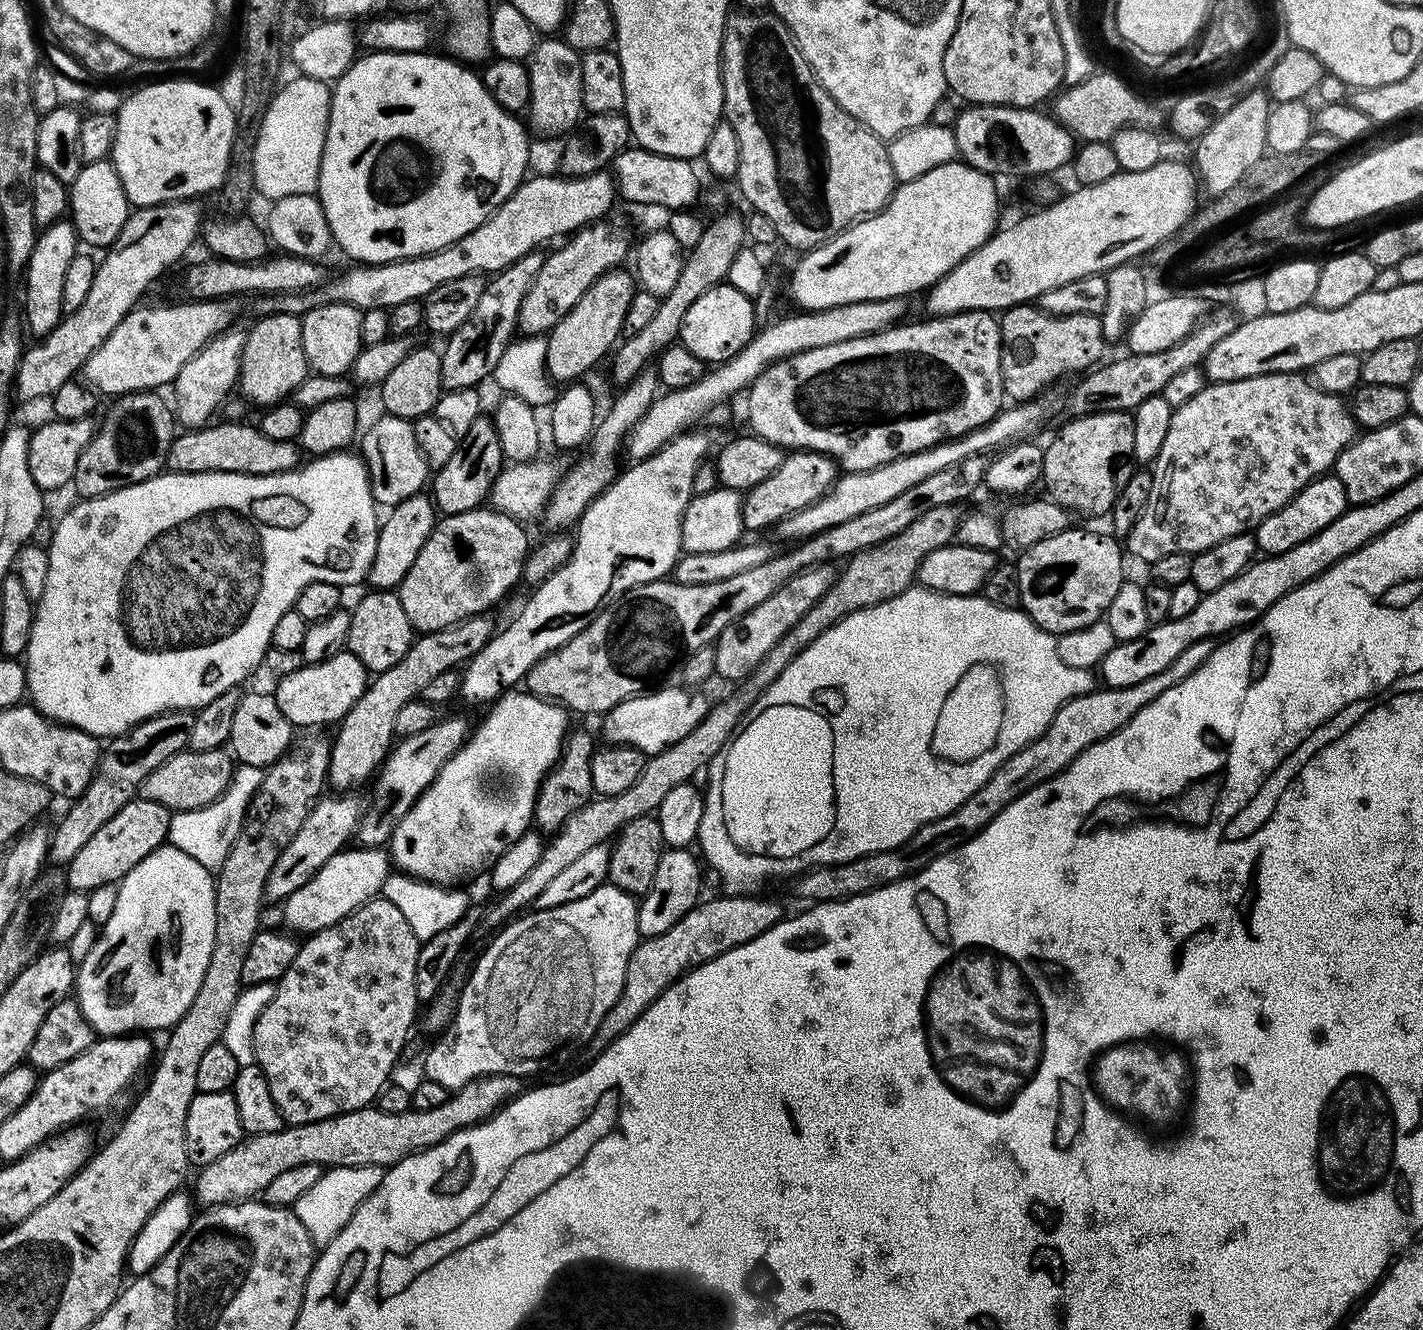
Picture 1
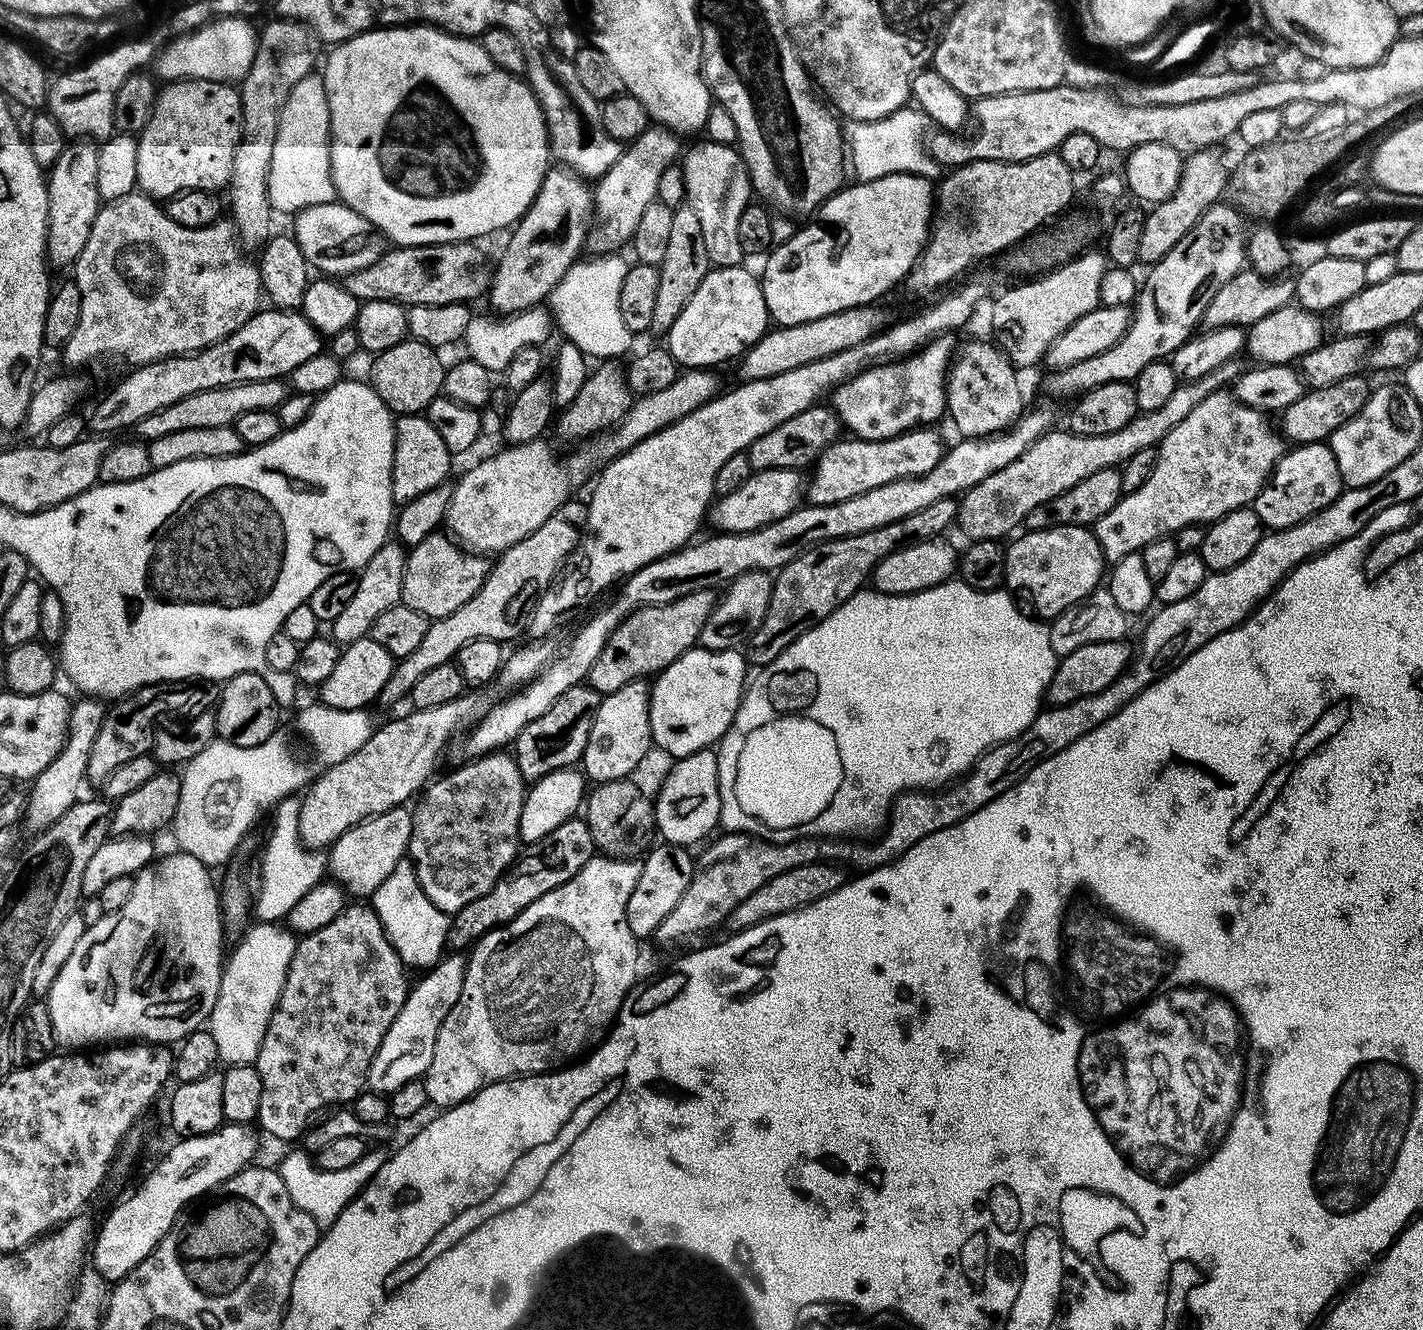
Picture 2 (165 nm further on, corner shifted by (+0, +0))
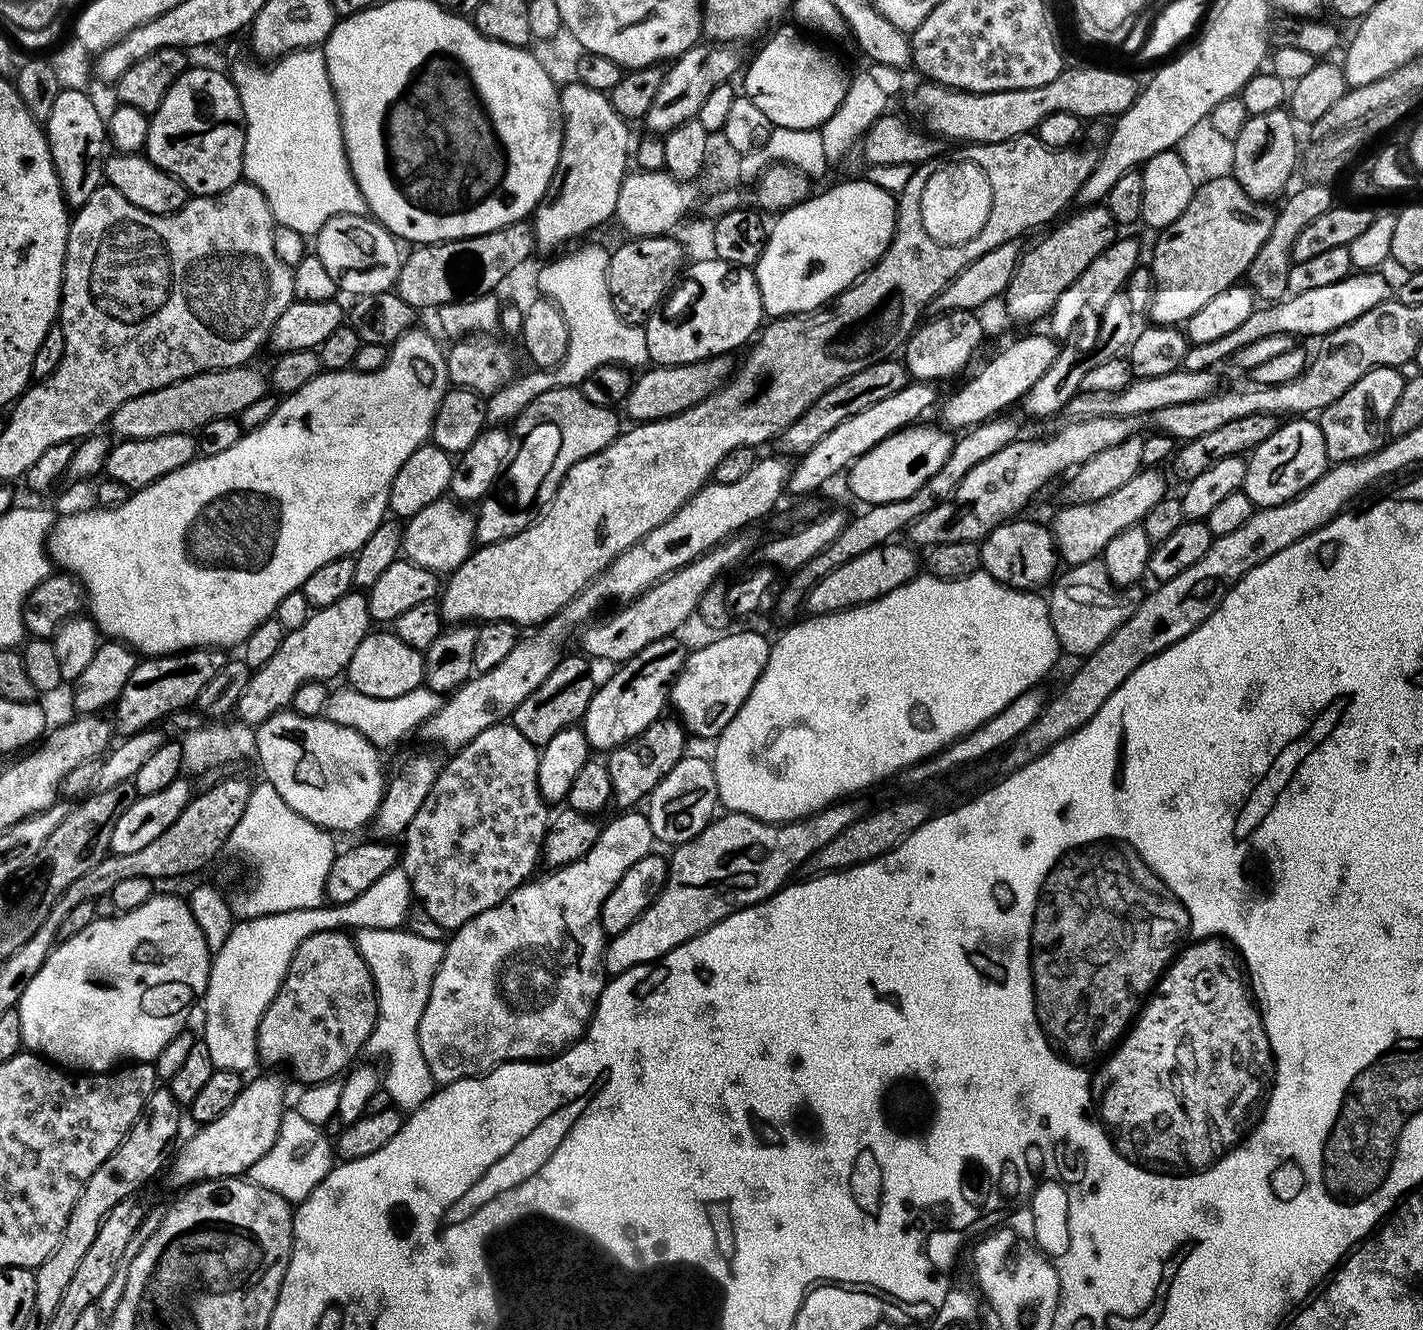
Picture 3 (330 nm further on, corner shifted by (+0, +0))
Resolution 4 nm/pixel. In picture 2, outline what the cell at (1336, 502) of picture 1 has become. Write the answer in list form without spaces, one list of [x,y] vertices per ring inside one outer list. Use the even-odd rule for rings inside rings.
[[[1327,443],[1297,444],[1289,447],[1280,457],[1280,461],[1272,467],[1272,475],[1250,507],[1256,511],[1265,529],[1277,532],[1283,528],[1298,526],[1298,522],[1304,522],[1306,518],[1318,514],[1318,510],[1326,510],[1326,506],[1330,506],[1330,502],[1334,502],[1334,498],[1338,498],[1344,489],[1342,474],[1338,474],[1338,462],[1334,462],[1334,454],[1329,450]]]

